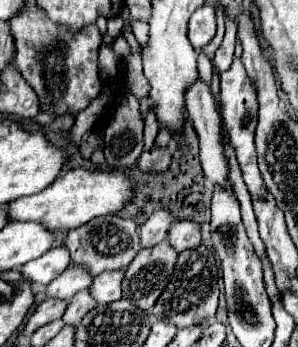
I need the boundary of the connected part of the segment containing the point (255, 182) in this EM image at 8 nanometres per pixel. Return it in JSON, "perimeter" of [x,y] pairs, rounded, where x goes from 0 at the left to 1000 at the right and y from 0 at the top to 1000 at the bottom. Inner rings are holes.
{"perimeter":[[[782,167],[775,196],[742,213],[735,288],[742,288],[742,311],[748,311],[748,352],[755,352],[755,369],[768,380],[775,415],[789,421],[789,438],[795,438],[795,455],[802,455],[802,478],[815,490],[822,530],[836,536],[836,559],[856,571],[856,559],[883,559],[883,548],[889,548],[889,530],[883,530],[869,484],[862,484],[862,438],[856,438],[856,409],[849,409],[856,363],[862,363],[862,329],[869,329],[869,294],[862,294],[856,248],[849,248],[849,236],[829,219],[822,190],[809,184],[809,167]]]}

